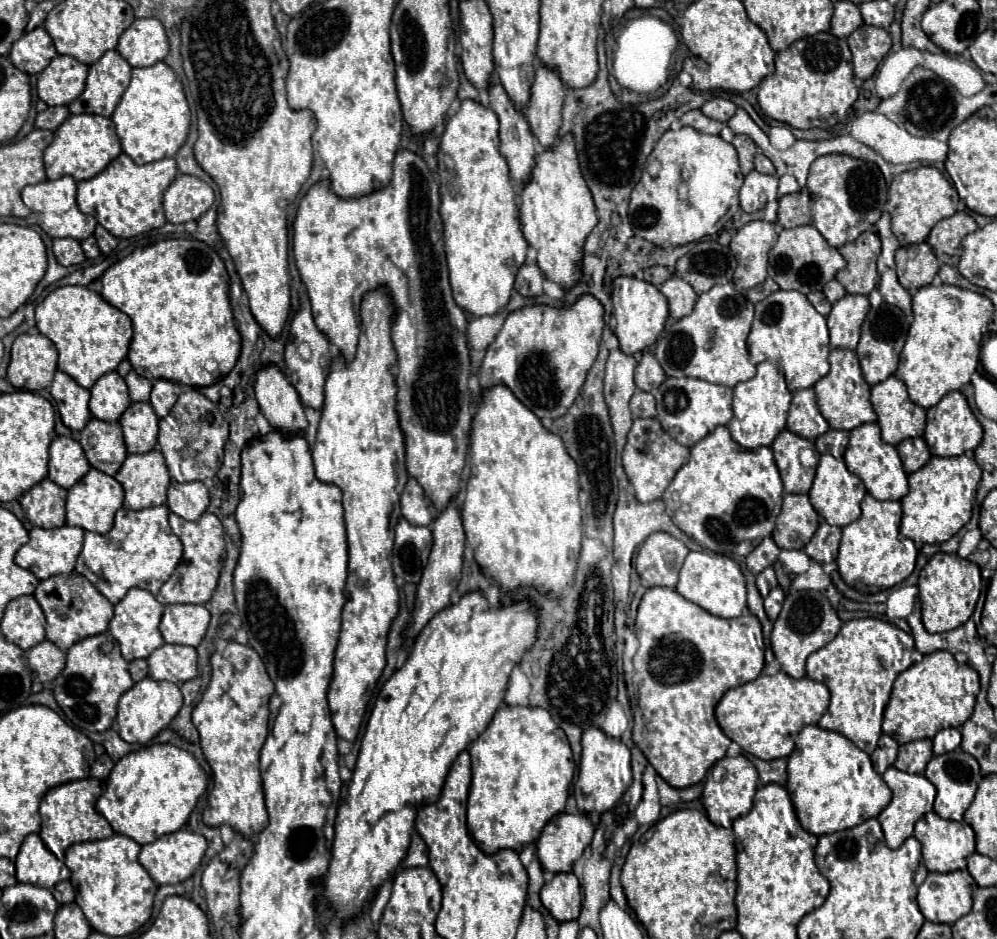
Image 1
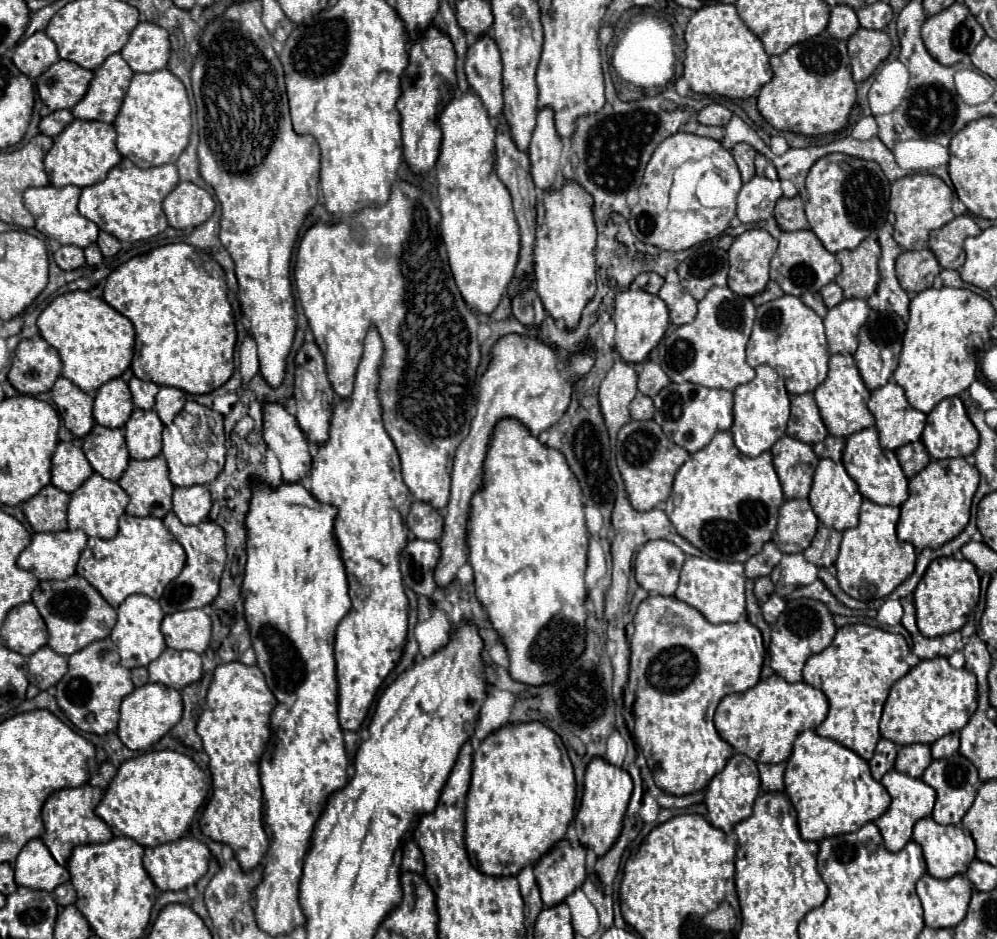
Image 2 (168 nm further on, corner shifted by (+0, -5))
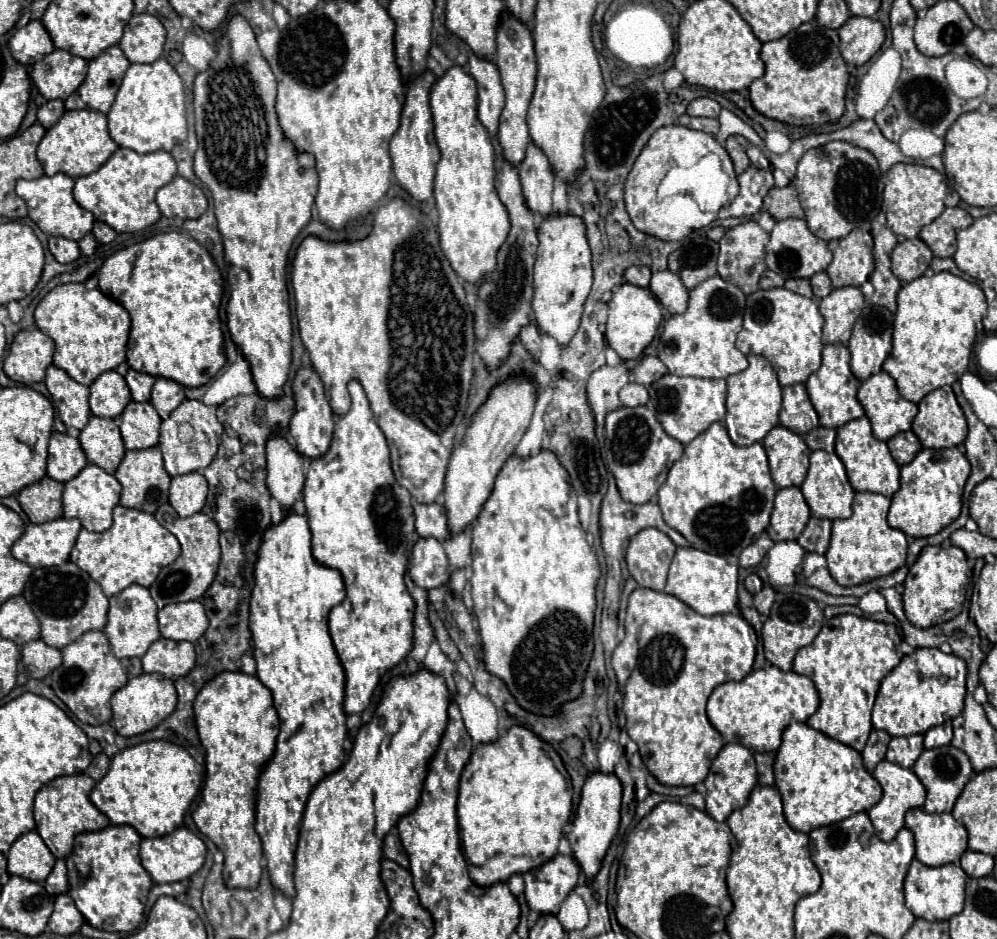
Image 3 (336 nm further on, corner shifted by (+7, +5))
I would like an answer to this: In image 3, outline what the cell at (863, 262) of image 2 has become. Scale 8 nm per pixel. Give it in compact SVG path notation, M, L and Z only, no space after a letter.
M856 228L846 238L830 241L829 248L833 260L826 272L834 288L862 286L874 272L874 244L870 232Z

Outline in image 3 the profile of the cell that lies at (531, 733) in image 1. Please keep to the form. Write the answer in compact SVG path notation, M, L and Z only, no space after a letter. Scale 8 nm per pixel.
M512 726L494 742L478 744L460 776L458 824L460 842L470 860L470 878L480 884L506 882L512 872L528 872L558 854L558 840L564 824L572 814L572 788L566 778L566 768L554 748L524 726Z

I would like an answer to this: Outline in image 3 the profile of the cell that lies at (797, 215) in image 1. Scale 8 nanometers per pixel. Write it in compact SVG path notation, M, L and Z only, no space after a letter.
M792 184L784 188L772 188L764 198L764 210L768 210L774 220L784 220L792 216L804 218L804 210L798 202L798 192Z

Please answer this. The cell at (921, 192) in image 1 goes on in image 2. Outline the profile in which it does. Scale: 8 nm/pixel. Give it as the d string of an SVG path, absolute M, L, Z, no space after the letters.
M909 174L891 186L889 209L895 214L893 238L903 250L921 250L929 240L929 232L945 226L955 218L951 210L953 190L933 174Z

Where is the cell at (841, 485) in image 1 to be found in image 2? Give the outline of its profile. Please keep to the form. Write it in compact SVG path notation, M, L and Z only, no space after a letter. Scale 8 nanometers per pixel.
M823 458L819 462L819 466L817 466L817 470L815 470L815 476L813 476L813 486L811 486L811 492L809 492L809 502L811 502L819 522L823 526L843 532L843 530L853 528L857 524L863 496L859 494L855 480L845 472L843 464L835 464L833 460Z

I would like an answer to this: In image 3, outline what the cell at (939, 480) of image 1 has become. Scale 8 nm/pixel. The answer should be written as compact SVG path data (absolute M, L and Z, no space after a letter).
M958 448L920 450L910 464L900 468L900 490L892 496L888 524L914 538L926 538L940 532L960 516L960 500L968 476L970 464Z

